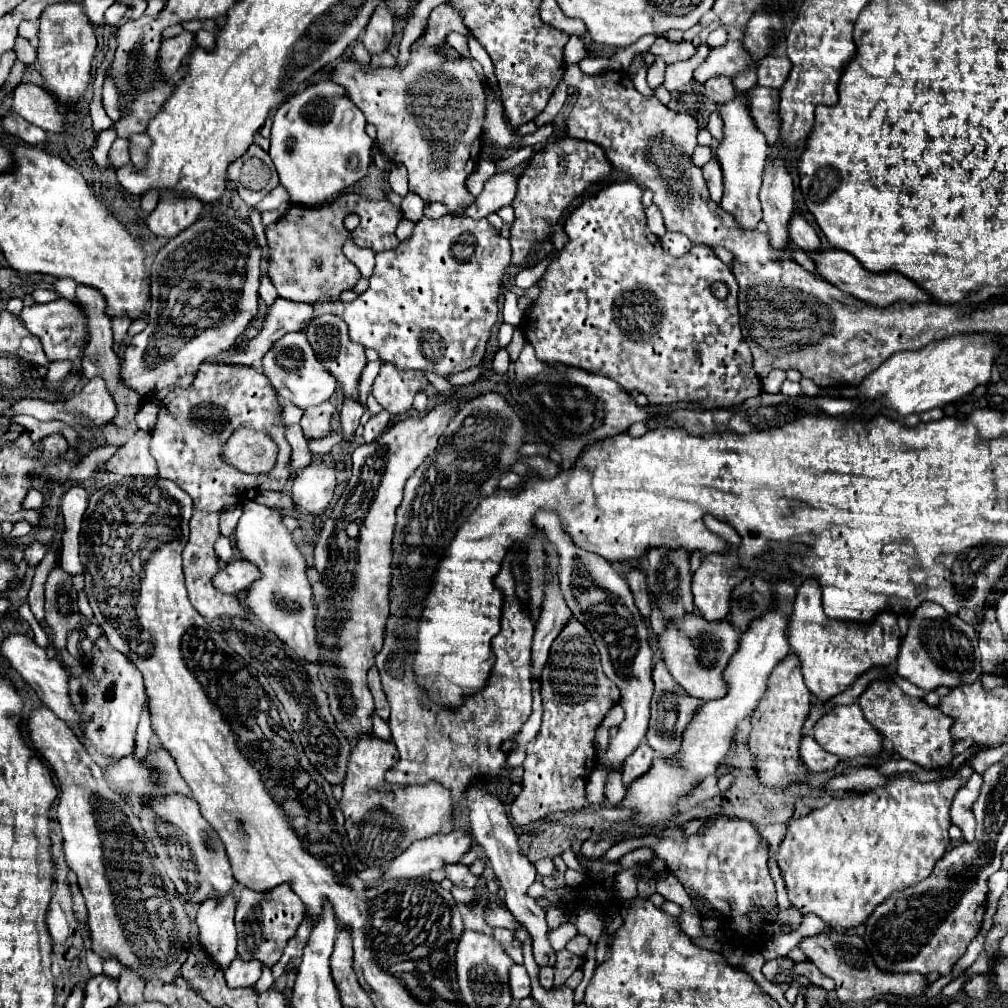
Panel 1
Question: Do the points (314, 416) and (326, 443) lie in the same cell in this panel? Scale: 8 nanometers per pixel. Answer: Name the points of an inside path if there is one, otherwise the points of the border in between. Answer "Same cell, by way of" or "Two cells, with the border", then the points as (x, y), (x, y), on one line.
Two cells, with the border (307, 439), (322, 439), (327, 438), (329, 435), (331, 435), (333, 411), (337, 410)

